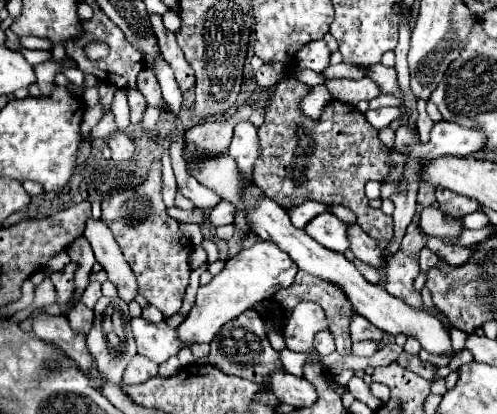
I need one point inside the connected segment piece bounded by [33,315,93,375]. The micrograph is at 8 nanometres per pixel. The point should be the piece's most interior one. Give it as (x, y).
(56, 330)

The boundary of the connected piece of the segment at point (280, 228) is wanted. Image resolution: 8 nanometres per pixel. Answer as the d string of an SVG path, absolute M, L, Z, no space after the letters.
M263 197L259 201L259 205L249 213L249 221L251 221L253 231L255 231L255 235L259 239L279 245L285 253L291 255L291 259L299 265L299 269L303 269L305 273L309 273L313 277L321 277L323 281L329 281L329 283L337 285L345 293L345 297L349 299L351 307L359 315L367 317L375 327L379 327L379 329L383 329L385 333L391 333L391 335L397 335L397 333L413 335L413 337L419 339L419 343L429 353L437 353L437 355L453 353L449 331L443 327L441 321L437 321L429 313L415 311L413 307L405 305L403 301L397 301L393 295L389 295L385 291L383 285L373 285L373 283L365 281L365 277L361 277L357 267L343 253L337 253L337 251L331 251L331 249L323 249L323 245L313 241L303 229L293 227L291 221L289 221L289 215L285 213L285 209L281 205L277 205L275 201L271 201L269 197Z

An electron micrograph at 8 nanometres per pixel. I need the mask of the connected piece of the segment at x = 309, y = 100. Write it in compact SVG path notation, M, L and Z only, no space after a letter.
M317 85L311 89L311 93L301 101L301 111L307 117L319 117L321 109L331 101L331 95L325 85Z

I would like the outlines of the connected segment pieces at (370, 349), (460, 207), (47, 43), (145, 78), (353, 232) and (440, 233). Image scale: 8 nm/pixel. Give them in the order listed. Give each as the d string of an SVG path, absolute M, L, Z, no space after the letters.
M357 341L353 343L353 355L371 357L379 349L379 341Z
M437 189L435 191L435 199L439 203L439 209L451 217L465 217L467 213L475 213L479 209L477 201L469 199L469 197L461 197L459 193L453 191L445 191L445 189Z
M33 36L20 37L21 49L50 50L52 43L49 39Z
M143 69L143 71L139 73L139 77L137 77L137 87L139 87L139 91L143 93L143 97L145 97L145 101L147 101L147 107L157 107L161 113L165 113L165 109L163 109L165 101L163 101L163 97L161 97L159 83L157 83L157 79L155 79L155 75L153 75L151 71Z
M357 223L347 225L347 237L349 237L349 249L355 253L357 259L361 259L373 267L381 265L381 249Z
M425 207L425 209L421 211L419 225L423 227L425 233L435 235L435 237L445 237L445 235L449 235L449 237L457 237L457 235L461 233L459 219L447 221L439 209L431 209L431 207Z

